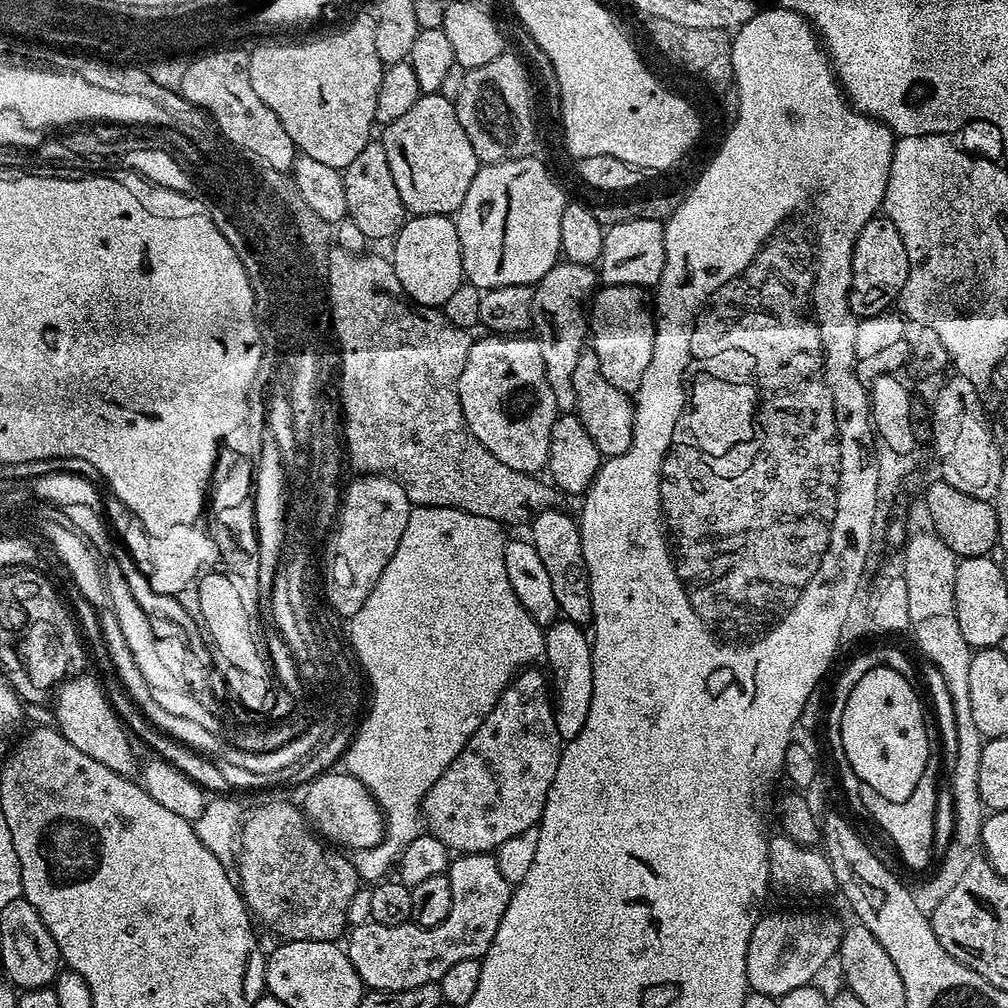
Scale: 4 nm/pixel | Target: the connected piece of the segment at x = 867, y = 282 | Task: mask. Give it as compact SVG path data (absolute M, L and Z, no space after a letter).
M883 214L873 216L870 222L862 226L858 238L852 247L852 290L850 299L852 301L852 313L857 318L874 316L885 313L899 301L902 290L906 286L906 278L910 270L910 262L906 254L906 246L902 246L902 238L898 230L894 230L894 222Z

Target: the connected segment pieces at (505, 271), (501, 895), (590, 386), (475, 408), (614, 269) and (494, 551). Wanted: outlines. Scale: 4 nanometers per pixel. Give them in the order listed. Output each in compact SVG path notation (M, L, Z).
M529 154L483 165L474 174L474 182L470 182L470 190L466 190L462 206L454 213L464 274L467 283L478 289L519 284L535 286L561 259L560 227L566 197L559 182L548 173L547 166L534 157Z
M465 852L448 865L450 894L454 901L450 914L438 926L423 928L415 922L382 926L375 922L360 924L346 936L346 951L365 989L373 992L401 992L414 986L435 984L457 962L480 960L490 950L498 922L510 906L513 885L508 884L495 855Z
M590 350L581 352L578 366L574 368L574 394L576 395L575 415L580 417L582 426L586 426L586 434L594 438L594 446L598 446L601 457L617 456L627 450L636 425L633 397L604 376L596 355Z
M484 334L481 340L473 339L458 394L468 428L498 462L533 474L547 465L550 430L554 430L558 409L536 339L524 334Z
M634 218L605 227L602 254L598 261L598 276L605 285L635 284L652 290L659 285L665 266L666 242L661 221Z
M413 507L410 514L410 522L406 522L406 531L402 533L402 538L398 541L398 550L394 550L394 558L386 562L386 570L382 570L382 578L370 590L370 598L362 602L362 610L354 614L347 621L348 640L352 652L355 653L355 659L363 665L362 672L368 675L368 680L372 683L372 705L367 705L368 717L359 721L355 729L355 735L351 739L347 752L342 757L343 771L356 776L372 792L372 796L380 806L380 811L384 817L384 836L376 846L370 846L369 849L357 851L354 856L354 863L357 874L361 881L372 880L371 882L380 882L393 871L397 863L400 852L414 838L422 835L422 809L426 794L438 778L458 758L458 754L470 742L470 738L482 726L486 714L498 702L498 698L506 690L506 686L515 678L517 672L535 665L537 662L545 659L544 639L545 629L541 628L526 610L522 610L522 602L518 602L518 594L514 594L514 589L510 586L510 578L506 578L506 558L504 557L504 541L506 539L505 529L499 520L482 518L478 514L470 514L462 508L422 508Z

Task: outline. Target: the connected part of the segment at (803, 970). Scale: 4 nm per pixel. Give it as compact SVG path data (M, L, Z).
M772 912L769 916L761 915L750 934L750 946L746 950L746 978L749 989L758 994L779 998L790 994L790 990L798 990L798 986L813 983L817 979L815 976L823 970L824 963L839 953L844 929L845 925L839 924L834 917L819 916L816 912L784 912L781 916Z

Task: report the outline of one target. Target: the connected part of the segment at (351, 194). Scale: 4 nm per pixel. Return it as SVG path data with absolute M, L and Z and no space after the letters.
M369 142L358 150L358 155L350 166L342 170L346 192L347 219L362 230L365 241L391 241L400 231L406 219L406 209L402 197L398 194L398 186L394 186L394 174L390 174L390 162L386 162L386 150L383 143Z

